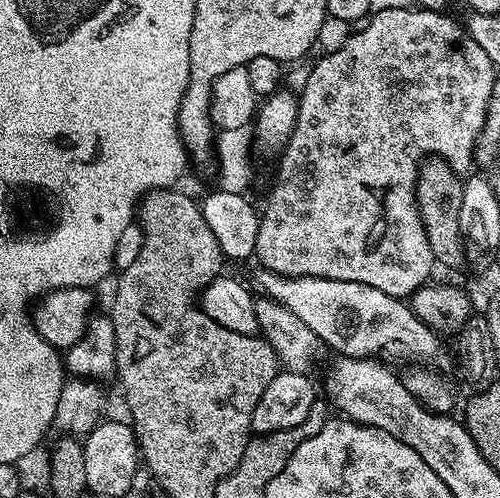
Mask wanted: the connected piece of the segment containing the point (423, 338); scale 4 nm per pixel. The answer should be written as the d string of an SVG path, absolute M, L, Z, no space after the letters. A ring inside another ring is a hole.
M257 270L256 283L269 299L278 301L294 317L310 325L329 352L349 359L375 357L380 361L401 359L404 365L428 365L440 355L441 336L414 314L404 299L395 299L374 285L322 277L291 279L273 271Z

